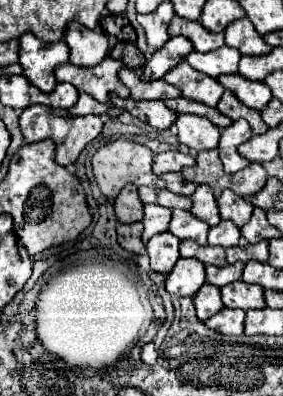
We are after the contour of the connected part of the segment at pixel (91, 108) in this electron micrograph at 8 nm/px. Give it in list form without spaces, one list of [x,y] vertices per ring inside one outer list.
[[[80,92],[78,96],[80,96],[78,102],[70,108],[70,112],[74,116],[88,116],[88,114],[98,114],[100,116],[100,114],[106,114],[110,110],[110,106],[112,106],[112,104],[96,102],[90,94],[84,94],[84,92]]]

